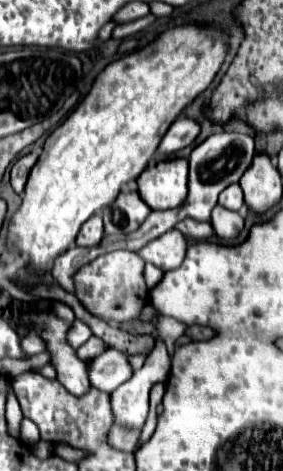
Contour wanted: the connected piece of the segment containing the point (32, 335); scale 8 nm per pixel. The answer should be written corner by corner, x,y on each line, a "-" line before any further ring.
31,331
28,335
21,339
21,347
23,352
28,357
46,350
45,342
43,342
43,340
41,340
41,338
34,331

